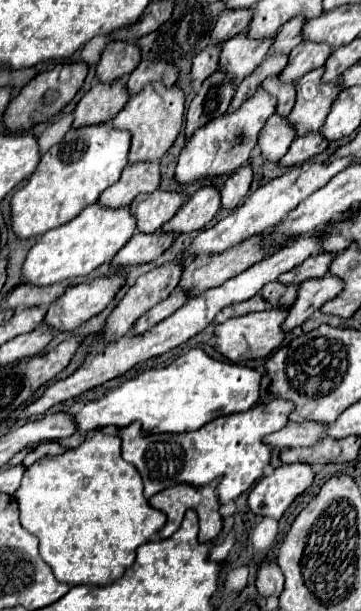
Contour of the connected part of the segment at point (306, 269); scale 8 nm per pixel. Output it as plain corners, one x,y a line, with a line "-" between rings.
318,253
316,257
306,259
302,265
294,267
292,271
286,271
278,281
282,281
282,283
302,283
310,277
326,275
334,257
336,257
334,253

